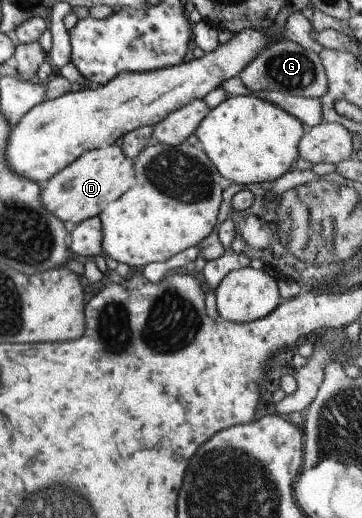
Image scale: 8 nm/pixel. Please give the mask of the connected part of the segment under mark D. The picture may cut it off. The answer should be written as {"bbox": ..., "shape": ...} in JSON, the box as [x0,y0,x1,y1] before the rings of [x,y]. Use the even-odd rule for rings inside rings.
{"bbox":[41,144,135,228],"shape":[[[113,144],[83,153],[71,165],[56,173],[41,192],[41,201],[48,212],[71,228],[90,217],[98,217],[108,203],[118,200],[135,182],[133,159],[125,155],[121,146]]]}

